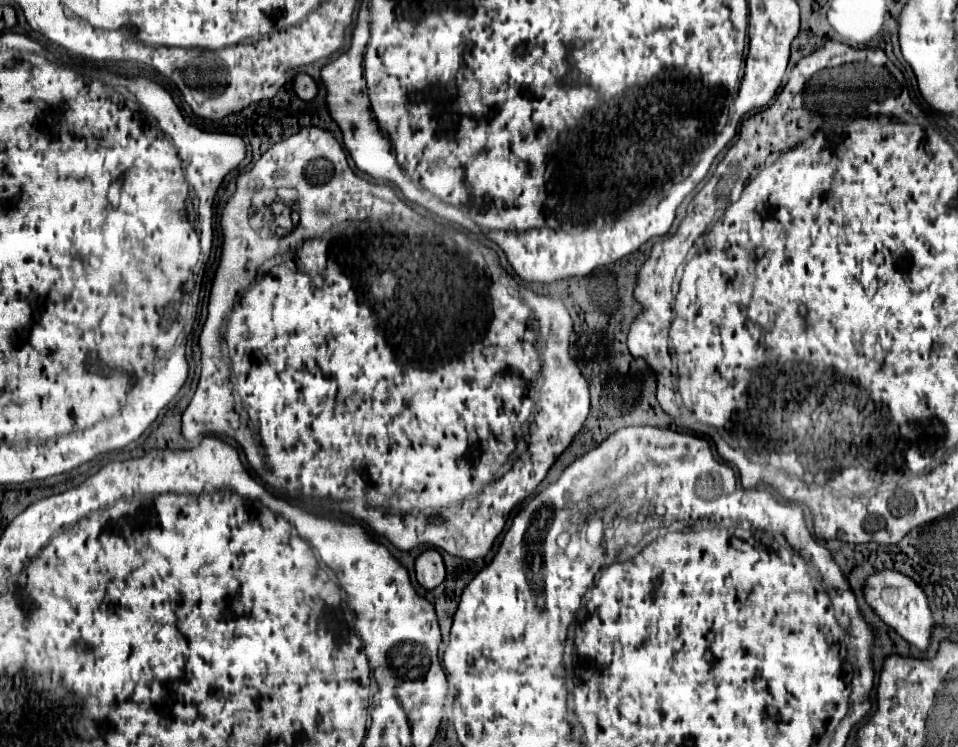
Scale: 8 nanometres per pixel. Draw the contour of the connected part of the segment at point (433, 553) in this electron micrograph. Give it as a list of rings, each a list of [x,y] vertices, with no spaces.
[[[426,550],[416,560],[416,580],[424,590],[438,588],[446,578],[444,562],[438,550]]]

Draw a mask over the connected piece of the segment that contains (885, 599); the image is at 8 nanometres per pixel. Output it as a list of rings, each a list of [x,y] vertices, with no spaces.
[[[882,570],[882,572],[872,574],[866,580],[864,594],[866,594],[866,602],[874,608],[874,612],[888,626],[892,626],[906,642],[914,644],[922,652],[926,652],[930,648],[934,618],[932,618],[932,610],[930,610],[930,604],[928,604],[924,590],[914,580],[910,580],[906,574],[900,574],[900,572]]]

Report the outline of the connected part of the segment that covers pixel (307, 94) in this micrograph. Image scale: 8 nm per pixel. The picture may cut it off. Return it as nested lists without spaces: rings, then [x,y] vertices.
[[[298,74],[296,78],[294,78],[294,90],[296,90],[296,94],[302,98],[302,100],[314,100],[316,96],[318,96],[318,84],[314,82],[314,78],[312,76],[308,76],[308,74]]]

